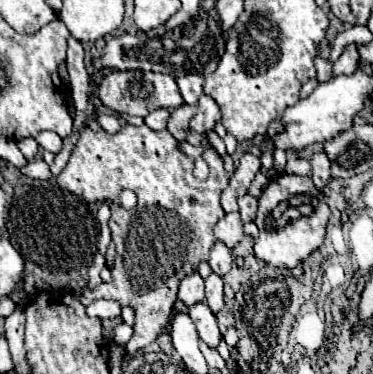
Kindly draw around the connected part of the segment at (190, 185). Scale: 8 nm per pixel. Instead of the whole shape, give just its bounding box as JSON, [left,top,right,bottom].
[57,124,229,354]

